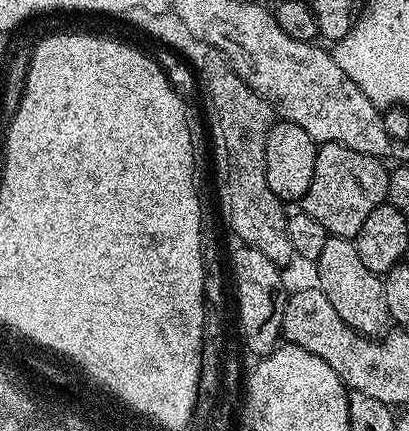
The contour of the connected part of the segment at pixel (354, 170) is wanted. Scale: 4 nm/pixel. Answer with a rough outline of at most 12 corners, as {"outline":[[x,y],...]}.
{"outline":[[318,144],[303,212],[356,238],[386,204],[390,170],[371,154]]}

